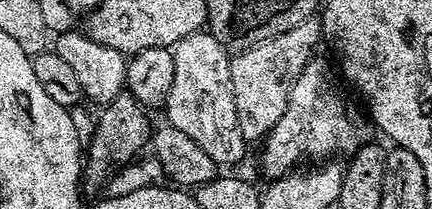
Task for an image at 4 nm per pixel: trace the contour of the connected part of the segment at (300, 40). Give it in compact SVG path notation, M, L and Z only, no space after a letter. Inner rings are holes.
M318 18L307 19L301 25L289 29L272 39L258 43L238 52L231 60L233 101L237 105L237 121L244 140L262 140L281 121L285 105L289 105L289 93L293 81L305 69L305 65L316 54L315 46L321 40L321 23Z

